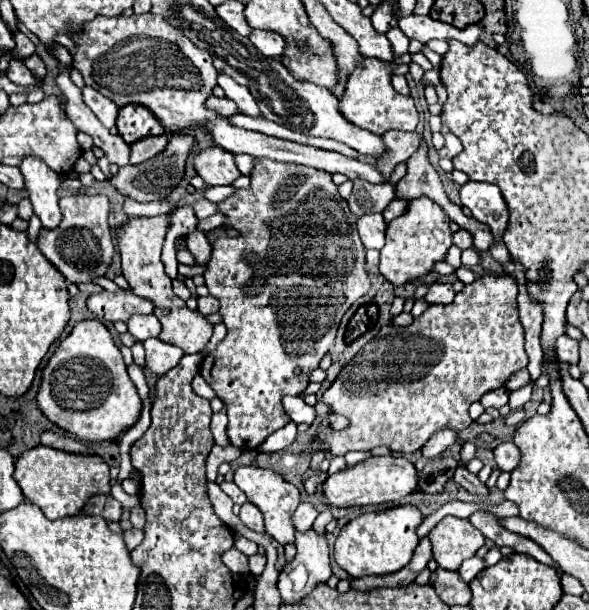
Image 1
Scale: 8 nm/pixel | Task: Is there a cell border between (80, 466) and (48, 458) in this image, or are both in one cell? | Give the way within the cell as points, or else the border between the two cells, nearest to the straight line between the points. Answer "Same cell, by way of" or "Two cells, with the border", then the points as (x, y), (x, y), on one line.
Same cell, by way of (64, 459)

